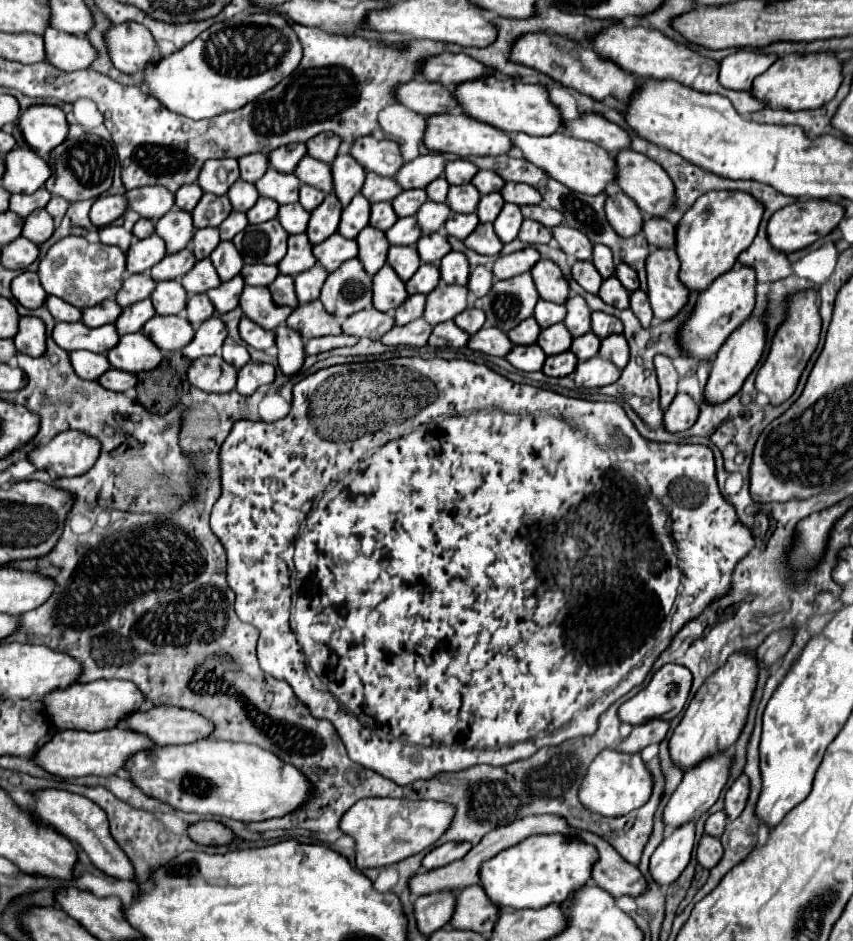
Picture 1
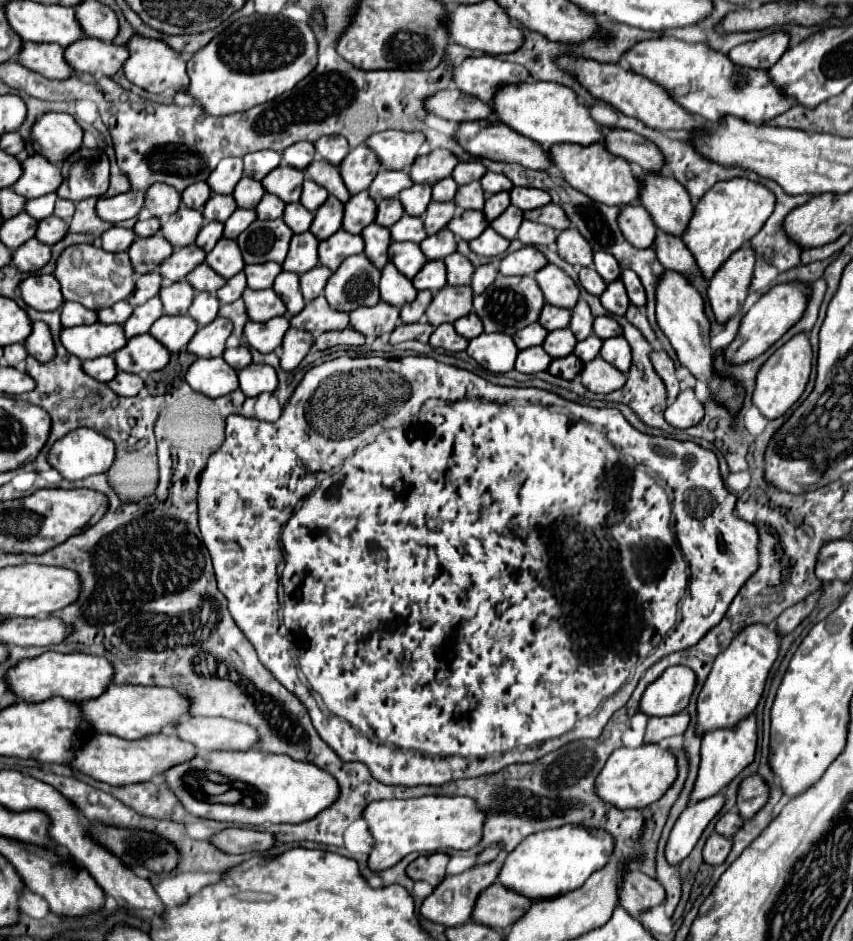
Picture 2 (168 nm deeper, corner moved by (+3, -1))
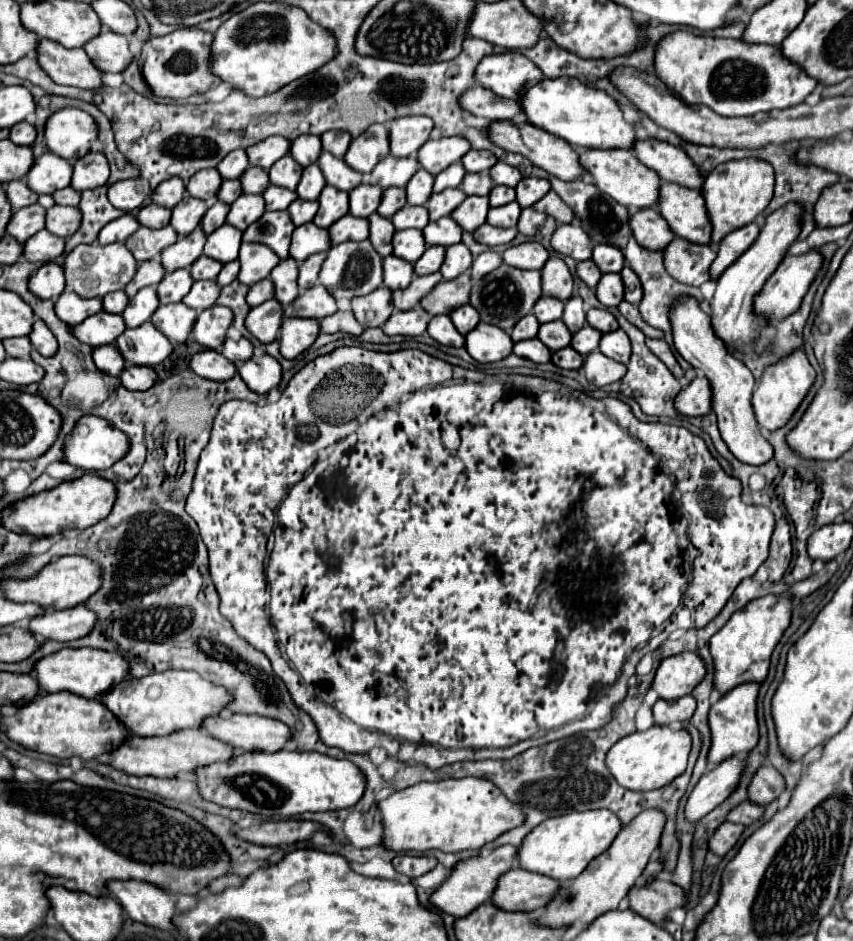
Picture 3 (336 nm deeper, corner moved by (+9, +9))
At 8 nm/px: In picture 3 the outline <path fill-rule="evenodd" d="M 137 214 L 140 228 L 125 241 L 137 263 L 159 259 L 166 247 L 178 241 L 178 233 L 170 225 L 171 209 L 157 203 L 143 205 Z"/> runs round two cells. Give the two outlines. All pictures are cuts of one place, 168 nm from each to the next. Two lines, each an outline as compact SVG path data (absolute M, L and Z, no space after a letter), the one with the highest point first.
M154 202L150 203L150 205L145 204L139 209L137 218L141 226L146 226L149 229L161 229L170 224L171 209L158 206Z
M170 224L161 229L149 229L146 226L140 226L138 231L125 241L125 245L132 252L136 262L141 263L154 258L159 259L162 251L166 247L174 245L178 238L178 233Z

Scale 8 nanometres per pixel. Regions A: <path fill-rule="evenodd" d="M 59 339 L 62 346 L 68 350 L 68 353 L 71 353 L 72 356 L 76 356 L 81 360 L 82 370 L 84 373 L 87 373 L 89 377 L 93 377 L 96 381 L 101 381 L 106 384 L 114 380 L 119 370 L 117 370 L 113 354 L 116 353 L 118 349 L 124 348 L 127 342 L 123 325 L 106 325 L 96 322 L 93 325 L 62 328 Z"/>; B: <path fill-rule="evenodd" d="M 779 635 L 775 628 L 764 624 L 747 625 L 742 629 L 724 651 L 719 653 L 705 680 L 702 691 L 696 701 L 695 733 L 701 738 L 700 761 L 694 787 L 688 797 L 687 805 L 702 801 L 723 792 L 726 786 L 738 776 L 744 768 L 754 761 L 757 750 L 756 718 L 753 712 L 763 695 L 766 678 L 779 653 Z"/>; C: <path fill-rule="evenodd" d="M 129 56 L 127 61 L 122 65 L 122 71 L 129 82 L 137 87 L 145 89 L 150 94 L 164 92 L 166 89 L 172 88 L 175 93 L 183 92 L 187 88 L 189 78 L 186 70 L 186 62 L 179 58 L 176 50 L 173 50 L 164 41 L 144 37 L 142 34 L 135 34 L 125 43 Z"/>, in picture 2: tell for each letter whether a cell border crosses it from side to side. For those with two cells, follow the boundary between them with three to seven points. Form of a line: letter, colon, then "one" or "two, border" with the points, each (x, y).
A: two, border (112, 356), (109, 354), (100, 355), (81, 361)
B: two, border (752, 714), (745, 716), (731, 728), (715, 728), (707, 732), (702, 738)
C: one

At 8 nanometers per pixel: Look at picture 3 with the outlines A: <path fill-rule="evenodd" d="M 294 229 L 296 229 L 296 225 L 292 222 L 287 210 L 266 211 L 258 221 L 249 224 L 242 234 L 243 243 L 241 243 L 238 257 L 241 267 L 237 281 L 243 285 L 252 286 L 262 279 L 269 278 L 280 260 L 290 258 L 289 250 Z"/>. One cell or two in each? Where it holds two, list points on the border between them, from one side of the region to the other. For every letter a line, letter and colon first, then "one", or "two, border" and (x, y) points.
A: two, border (243, 242), (252, 241), (266, 244), (281, 259)

